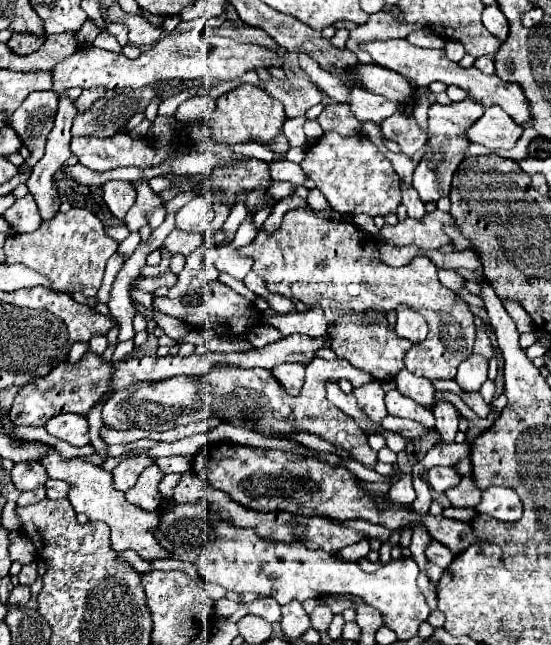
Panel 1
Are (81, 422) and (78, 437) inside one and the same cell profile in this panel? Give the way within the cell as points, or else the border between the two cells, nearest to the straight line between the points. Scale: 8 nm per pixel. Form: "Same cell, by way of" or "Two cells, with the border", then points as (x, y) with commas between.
Same cell, by way of (77, 430)

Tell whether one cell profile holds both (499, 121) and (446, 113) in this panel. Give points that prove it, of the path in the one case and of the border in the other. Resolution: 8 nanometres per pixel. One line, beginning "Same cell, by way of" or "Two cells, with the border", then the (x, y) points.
Two cells, with the border (472, 143), (467, 136), (467, 132), (483, 116), (486, 109)

